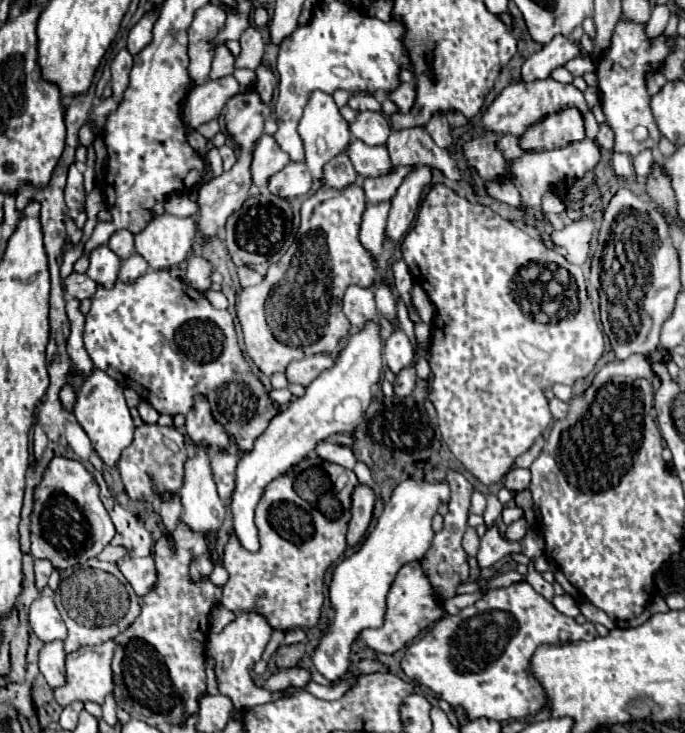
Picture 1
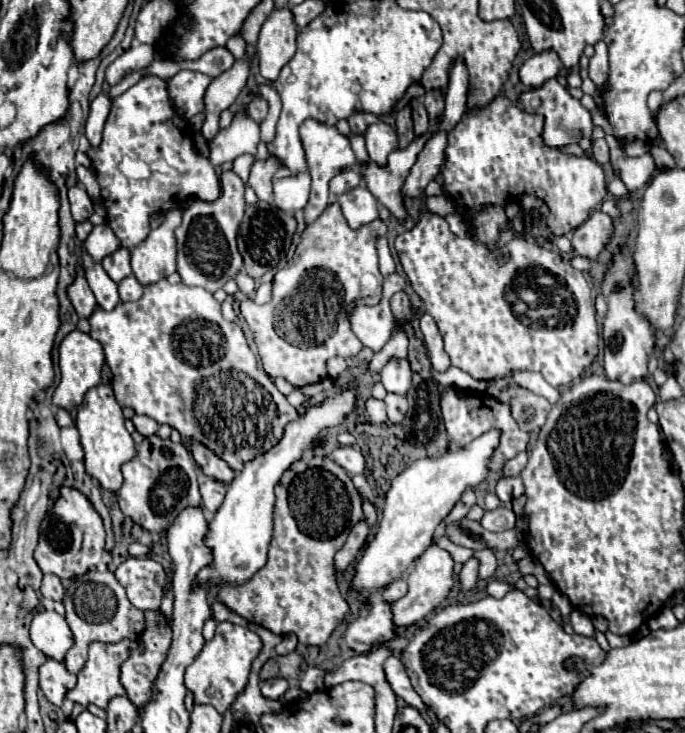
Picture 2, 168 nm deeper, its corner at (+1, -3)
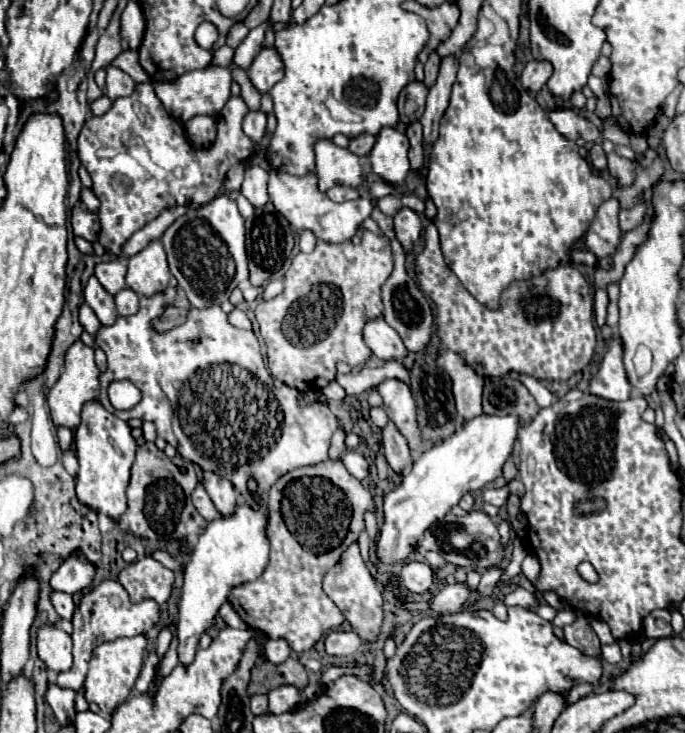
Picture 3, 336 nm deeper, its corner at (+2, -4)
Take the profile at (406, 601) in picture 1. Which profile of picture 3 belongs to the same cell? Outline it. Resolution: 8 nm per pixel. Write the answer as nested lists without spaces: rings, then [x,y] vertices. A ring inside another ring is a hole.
[[[329,632],[325,638],[325,652],[329,656],[351,656],[361,648],[361,638],[351,632]]]

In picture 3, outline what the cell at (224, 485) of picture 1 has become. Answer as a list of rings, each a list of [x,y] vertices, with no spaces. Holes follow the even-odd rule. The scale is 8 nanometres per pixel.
[[[197,484],[195,492],[191,494],[191,502],[195,504],[197,512],[199,512],[207,522],[211,522],[211,520],[217,520],[217,518],[219,518],[219,512],[215,510],[215,506],[213,506],[211,498],[207,496],[207,492],[205,492],[203,484]]]

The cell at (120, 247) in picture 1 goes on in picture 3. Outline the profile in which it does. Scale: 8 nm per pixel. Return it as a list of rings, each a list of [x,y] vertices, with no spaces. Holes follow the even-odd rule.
[[[111,260],[111,262],[101,262],[95,266],[95,278],[99,280],[99,284],[111,294],[115,296],[117,292],[121,292],[123,288],[127,288],[125,284],[125,272],[127,266],[123,260]]]

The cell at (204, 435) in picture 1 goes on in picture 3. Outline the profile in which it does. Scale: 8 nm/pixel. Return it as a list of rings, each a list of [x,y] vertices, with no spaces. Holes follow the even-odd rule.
[[[205,472],[205,482],[203,482],[207,494],[211,496],[211,502],[219,510],[221,516],[231,516],[237,506],[237,492],[229,480],[219,478],[213,472]]]

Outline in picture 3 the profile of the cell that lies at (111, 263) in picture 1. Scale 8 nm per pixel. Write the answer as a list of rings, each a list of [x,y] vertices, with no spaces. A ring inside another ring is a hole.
[[[91,276],[85,286],[85,302],[91,306],[91,310],[95,312],[95,316],[103,326],[111,326],[117,320],[115,300],[111,294],[103,290],[103,286],[97,282],[95,276]]]

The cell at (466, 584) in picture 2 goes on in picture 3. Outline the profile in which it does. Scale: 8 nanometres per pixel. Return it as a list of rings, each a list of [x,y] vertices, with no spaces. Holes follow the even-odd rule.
[[[465,584],[445,586],[433,594],[429,606],[437,614],[455,614],[463,608],[463,604],[467,602],[467,596],[469,596],[469,590]]]

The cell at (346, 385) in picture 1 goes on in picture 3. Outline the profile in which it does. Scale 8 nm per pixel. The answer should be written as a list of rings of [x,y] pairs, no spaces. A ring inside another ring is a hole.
[[[265,498],[259,500],[259,510],[253,510],[249,504],[239,504],[235,514],[229,518],[219,518],[207,524],[205,532],[199,536],[193,552],[191,552],[191,560],[185,564],[185,584],[181,588],[181,598],[179,598],[179,606],[177,606],[177,620],[175,620],[175,634],[179,640],[177,646],[177,654],[179,654],[179,662],[183,666],[191,664],[191,660],[195,658],[197,652],[197,644],[201,634],[205,634],[213,624],[215,624],[215,616],[219,612],[219,608],[227,602],[229,592],[243,584],[243,582],[251,582],[257,580],[269,560],[269,540],[265,536],[265,524],[267,524],[267,502]]]

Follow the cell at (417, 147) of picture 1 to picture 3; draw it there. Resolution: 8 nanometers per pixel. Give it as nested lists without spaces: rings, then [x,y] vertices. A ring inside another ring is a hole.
[[[413,80],[411,84],[407,84],[403,88],[403,92],[399,94],[399,116],[401,122],[411,124],[415,120],[421,118],[423,110],[425,110],[425,98],[427,98],[427,86],[423,82]]]

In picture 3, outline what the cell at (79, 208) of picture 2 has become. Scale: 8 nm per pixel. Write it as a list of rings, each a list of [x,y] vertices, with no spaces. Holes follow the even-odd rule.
[[[83,206],[73,208],[71,226],[73,226],[75,236],[81,236],[89,242],[95,242],[97,236],[99,236],[99,218],[97,218],[97,214],[85,210]]]

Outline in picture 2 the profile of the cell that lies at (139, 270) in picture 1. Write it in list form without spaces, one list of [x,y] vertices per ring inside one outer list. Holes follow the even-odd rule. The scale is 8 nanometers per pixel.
[[[130,275],[130,277],[126,277],[126,279],[122,279],[118,283],[118,291],[120,291],[120,299],[122,301],[136,301],[136,299],[140,299],[142,289],[144,287],[140,285],[140,281],[134,275]]]

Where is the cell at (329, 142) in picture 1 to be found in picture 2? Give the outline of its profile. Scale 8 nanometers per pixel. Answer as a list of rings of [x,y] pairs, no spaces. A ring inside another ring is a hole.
[[[306,119],[300,125],[300,139],[306,151],[306,163],[308,163],[308,171],[312,175],[312,191],[310,191],[310,199],[308,205],[304,207],[304,217],[306,223],[312,223],[314,219],[320,217],[320,213],[324,211],[324,203],[328,201],[328,181],[344,167],[352,167],[356,165],[356,155],[350,147],[348,137],[344,137],[334,125],[328,127],[326,123],[320,123],[316,119]]]

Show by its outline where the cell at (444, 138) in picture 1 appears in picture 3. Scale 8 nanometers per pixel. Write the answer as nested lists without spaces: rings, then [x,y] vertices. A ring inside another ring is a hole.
[[[433,52],[431,56],[429,56],[429,60],[425,62],[425,86],[429,88],[429,86],[433,86],[433,82],[435,82],[435,78],[437,78],[437,72],[439,72],[439,62],[441,62],[441,58],[439,58],[439,54],[437,52]]]

